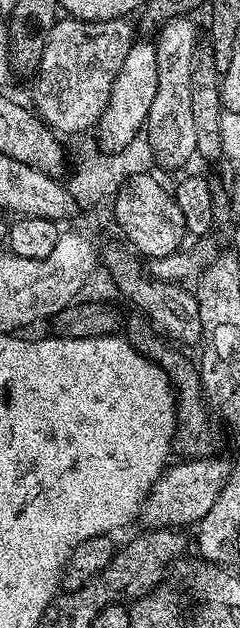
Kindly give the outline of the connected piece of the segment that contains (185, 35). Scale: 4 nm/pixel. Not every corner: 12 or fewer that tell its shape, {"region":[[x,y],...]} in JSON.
{"region":[[193,16],[157,30],[156,96],[144,130],[155,162],[195,160]]}

